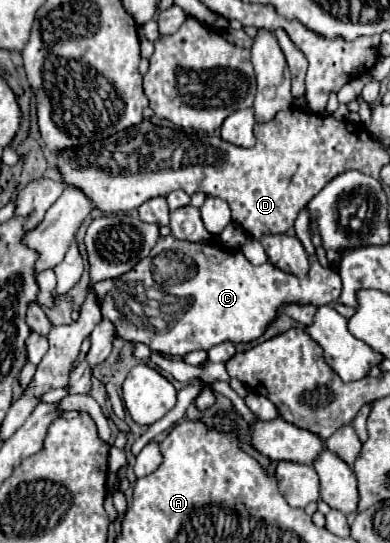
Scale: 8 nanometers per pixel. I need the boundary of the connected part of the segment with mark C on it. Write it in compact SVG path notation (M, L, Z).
M167 235L161 237L151 255L141 259L129 273L115 281L101 281L93 285L93 289L99 293L99 301L103 301L103 317L115 321L119 337L125 341L141 341L163 357L183 357L189 351L209 351L223 341L237 345L259 339L287 303L311 303L317 307L335 303L341 295L341 277L333 265L323 267L315 255L311 255L309 275L299 279L283 273L269 261L253 265L239 249L225 249L221 243L191 243Z

